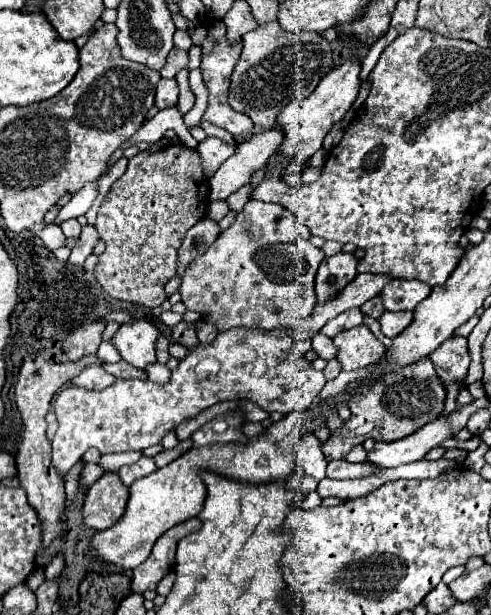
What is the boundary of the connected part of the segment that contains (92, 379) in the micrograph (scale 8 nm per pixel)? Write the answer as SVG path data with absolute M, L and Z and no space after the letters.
M92 363L92 365L84 367L76 377L72 377L70 383L76 385L76 387L86 387L86 389L102 391L104 387L110 387L110 385L114 383L114 379L116 379L116 377L108 375L108 373L102 369L102 365Z

